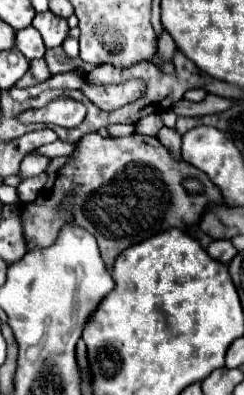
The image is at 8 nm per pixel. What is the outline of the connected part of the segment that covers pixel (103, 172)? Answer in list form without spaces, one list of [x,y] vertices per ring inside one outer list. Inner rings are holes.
[[[88,133],[76,143],[72,155],[52,159],[46,175],[48,183],[44,187],[44,197],[38,197],[28,205],[20,205],[28,251],[52,245],[58,239],[60,229],[66,223],[74,223],[96,237],[108,271],[112,269],[114,259],[130,245],[172,227],[188,229],[200,221],[212,203],[226,205],[220,189],[206,173],[188,165],[184,159],[172,157],[156,137],[138,133],[128,137],[102,137],[98,133]],[[184,177],[198,177],[206,187],[204,193],[196,197],[188,195],[182,187]],[[74,183],[80,183],[80,189],[76,191],[72,213],[58,213],[56,207]]]

